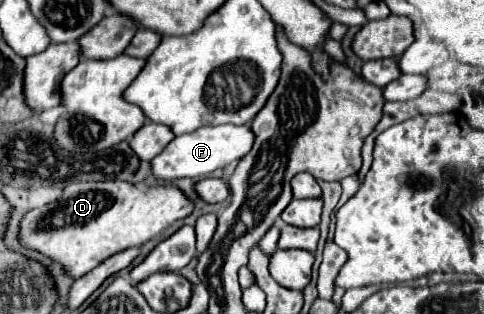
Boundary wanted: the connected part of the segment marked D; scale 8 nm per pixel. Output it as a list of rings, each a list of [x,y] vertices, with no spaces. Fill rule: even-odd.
[[[79,181],[69,183],[57,203],[27,211],[19,223],[19,241],[59,263],[67,277],[79,279],[111,255],[129,247],[141,247],[173,221],[187,217],[191,209],[193,203],[173,185],[141,191],[125,181]]]

